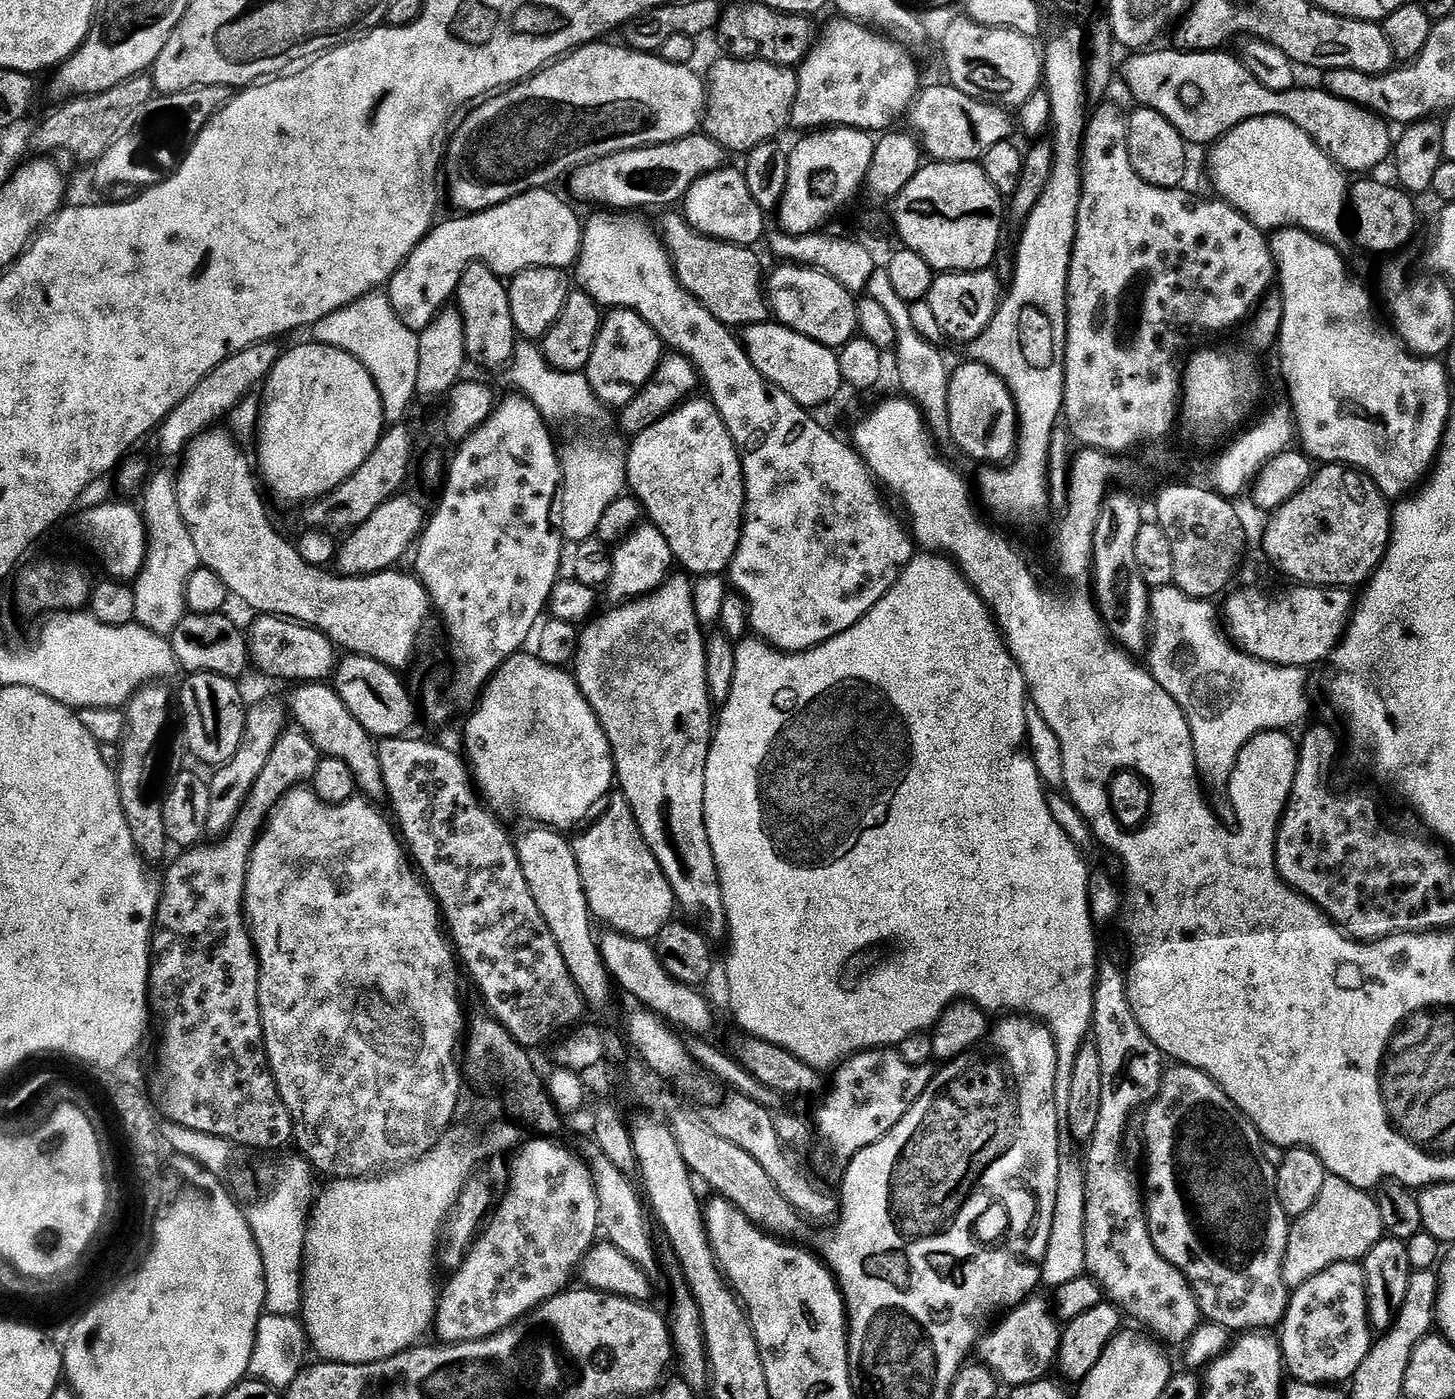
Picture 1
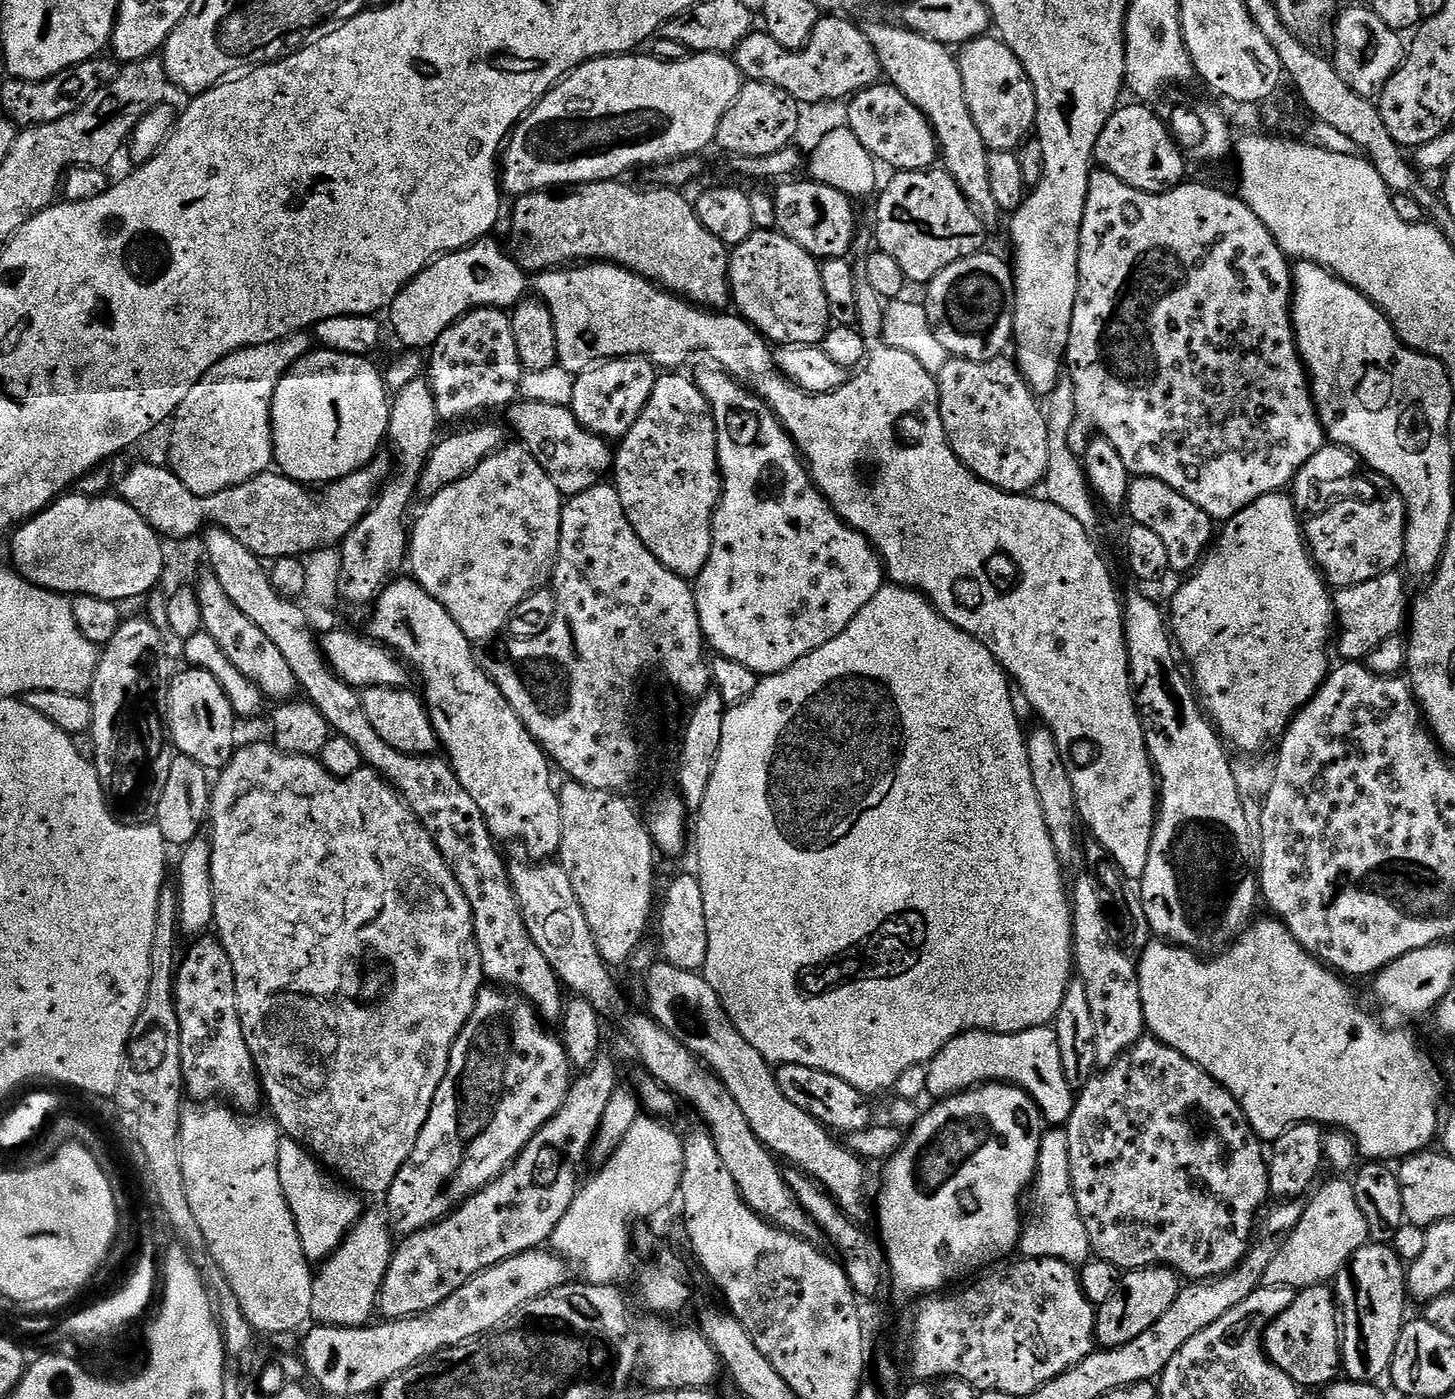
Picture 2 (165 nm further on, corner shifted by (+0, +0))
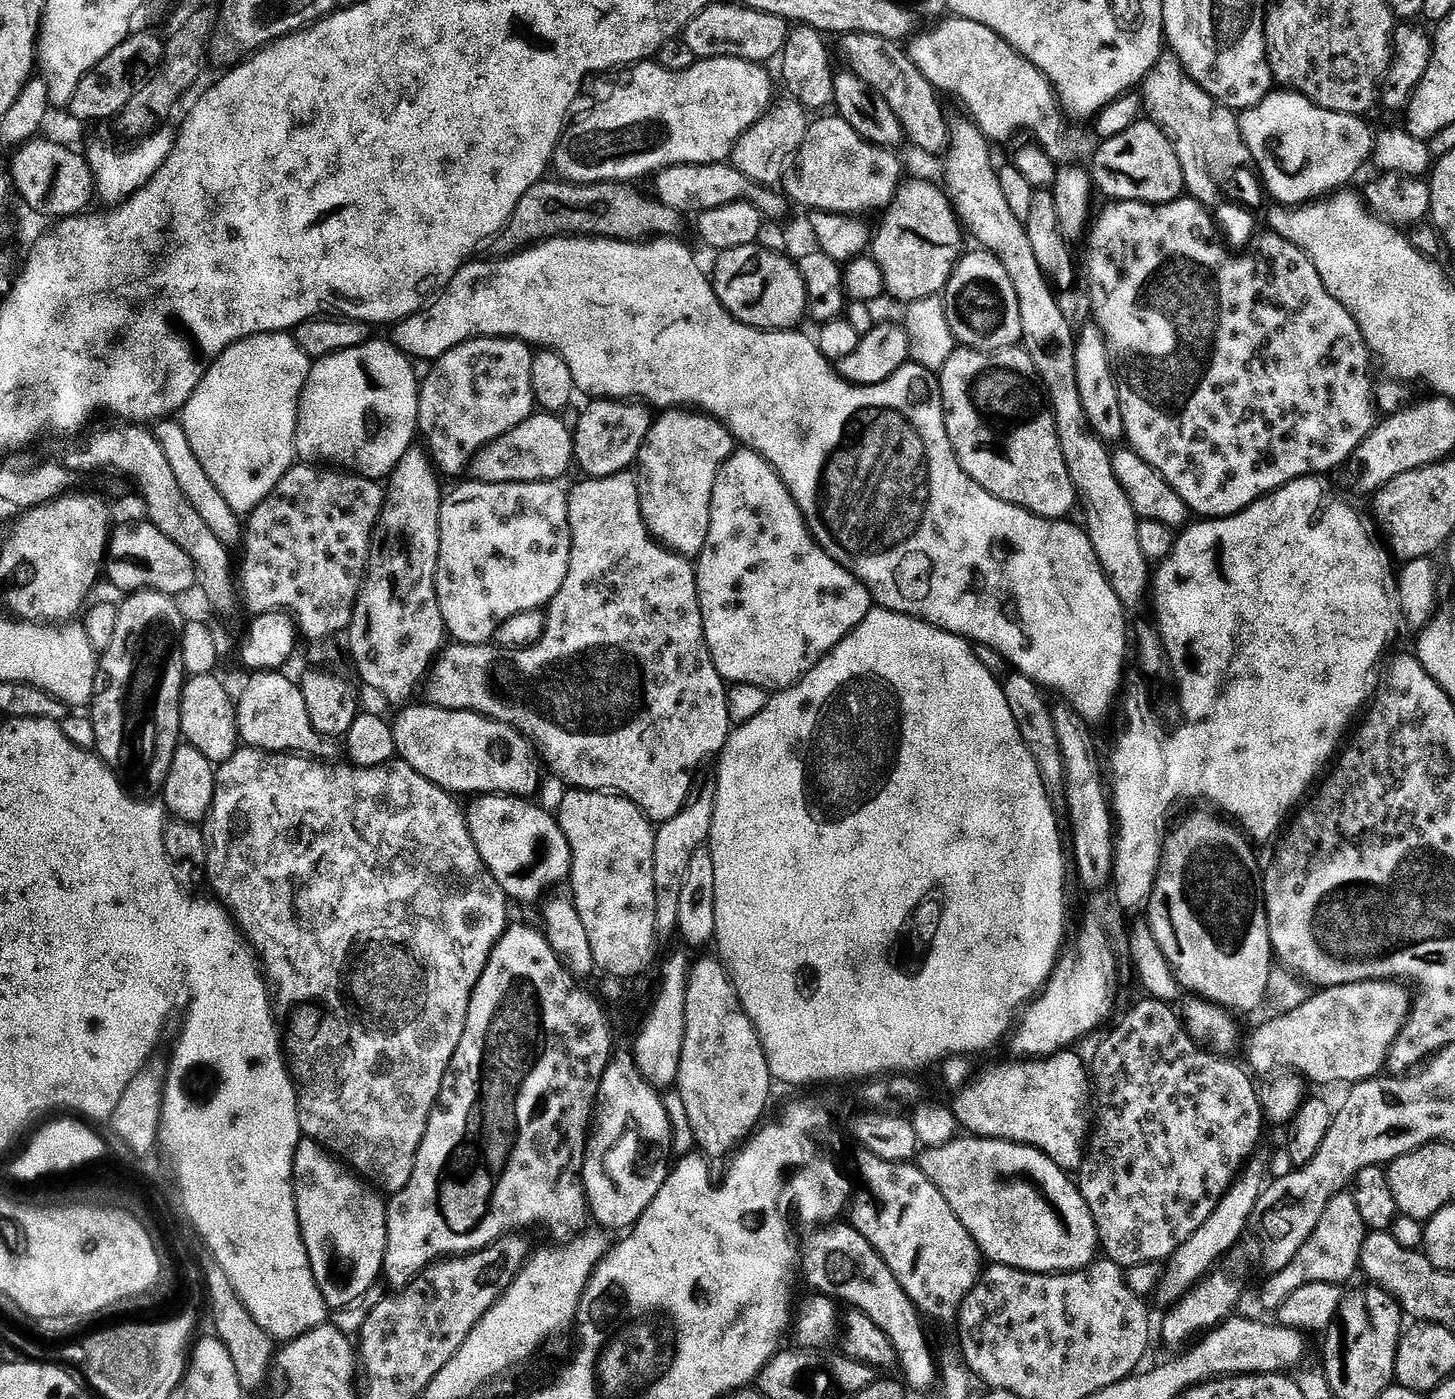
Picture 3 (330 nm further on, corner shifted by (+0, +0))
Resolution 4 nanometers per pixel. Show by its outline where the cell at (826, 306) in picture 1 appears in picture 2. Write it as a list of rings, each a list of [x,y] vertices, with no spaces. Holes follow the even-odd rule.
[[[753,231],[752,235],[740,244],[735,245],[734,251],[730,256],[730,292],[734,297],[734,304],[737,304],[739,315],[743,317],[747,323],[755,326],[769,341],[776,342],[788,341],[794,344],[810,344],[813,346],[819,345],[824,337],[830,331],[830,303],[827,298],[826,290],[823,288],[823,278],[820,277],[821,265],[818,263],[817,257],[812,256],[800,244],[793,242],[789,236],[781,234],[779,231]]]

